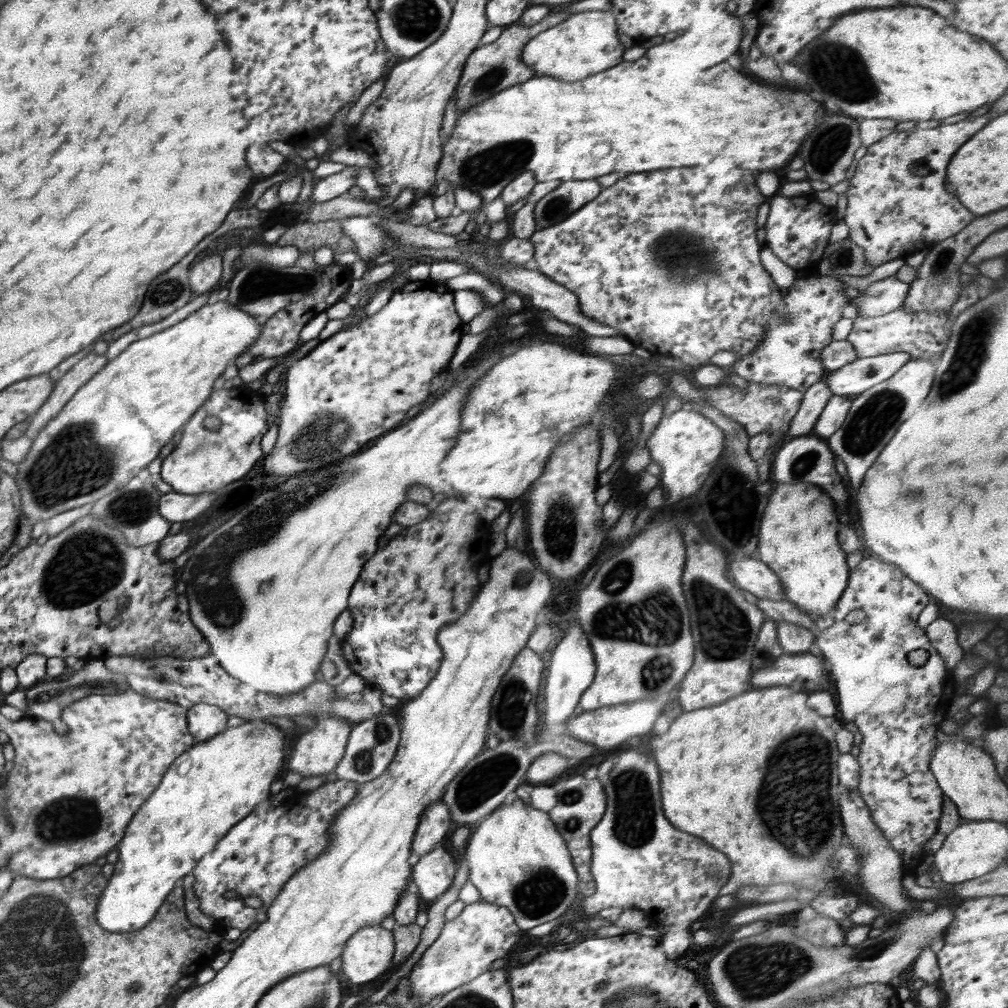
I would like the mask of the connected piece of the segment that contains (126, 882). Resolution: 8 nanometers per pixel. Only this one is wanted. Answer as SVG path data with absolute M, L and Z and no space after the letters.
M250 720L234 728L228 727L207 741L196 742L189 749L186 749L186 752L180 753L180 756L172 761L172 764L164 773L160 785L154 790L153 796L150 796L150 802L146 802L146 806L142 806L142 814L138 814L138 818L134 818L134 822L130 822L130 834L126 834L126 842L121 842L121 844L118 845L118 861L108 868L112 876L110 876L110 882L106 885L105 892L102 893L102 898L97 906L96 918L98 924L110 933L130 933L145 929L145 927L153 921L160 906L164 903L166 895L172 891L176 884L181 881L184 876L192 872L197 862L216 846L216 843L236 822L240 822L244 816L248 816L258 802L269 798L271 794L270 785L272 781L278 777L278 773L284 763L284 742L285 735L280 731L280 727L270 722Z

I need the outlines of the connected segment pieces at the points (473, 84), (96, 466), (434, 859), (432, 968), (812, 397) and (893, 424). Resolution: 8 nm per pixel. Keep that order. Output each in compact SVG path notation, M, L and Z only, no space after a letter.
M556 12L556 14L550 14L543 20L540 20L537 24L532 26L512 25L505 26L502 30L502 34L498 37L498 40L491 42L490 44L479 46L466 60L462 77L457 85L456 92L456 106L458 110L464 110L472 104L478 104L490 96L494 96L496 92L505 90L510 86L516 84L522 84L526 80L534 77L534 69L526 65L521 59L522 50L526 46L531 38L534 38L537 34L540 34L543 30L548 30L551 26L556 26L560 22L564 22L572 15L572 12Z
M218 301L198 308L184 318L148 338L134 341L114 362L84 383L64 405L62 411L49 421L34 438L30 449L14 476L20 492L22 514L35 522L48 521L53 516L96 502L122 489L128 481L158 457L163 446L172 440L178 428L202 406L210 396L215 380L220 378L230 360L236 357L262 333L263 322L226 301Z
M440 846L412 861L411 879L426 901L432 901L445 893L455 874L456 862L452 858L452 852L447 852Z
M474 902L443 926L438 939L426 949L410 974L410 992L424 1002L437 1000L447 992L464 986L484 972L490 971L494 960L504 958L520 941L523 932L516 925L514 916L504 906L488 902Z
M826 377L803 390L803 400L798 412L790 422L788 436L793 438L811 434L818 417L822 414L828 400L835 394L826 385Z
M911 358L888 380L883 380L866 392L851 397L852 403L843 426L825 440L834 456L844 461L848 472L848 484L852 482L854 488L860 486L866 471L882 453L882 448L885 448L888 440L894 437L894 432L918 410L918 406L928 396L935 372L936 366L928 358Z

